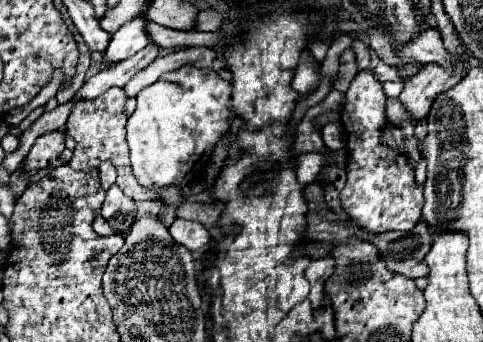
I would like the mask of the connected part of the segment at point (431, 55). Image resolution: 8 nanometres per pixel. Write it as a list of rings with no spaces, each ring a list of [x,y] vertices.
[[[424,29],[418,39],[404,45],[400,57],[406,61],[416,59],[420,63],[440,63],[440,67],[448,67],[448,71],[452,71],[452,59],[442,45],[438,29]]]

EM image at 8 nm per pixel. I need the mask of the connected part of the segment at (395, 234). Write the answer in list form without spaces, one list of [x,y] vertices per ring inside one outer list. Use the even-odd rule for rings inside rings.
[[[420,221],[412,231],[390,231],[372,239],[378,247],[382,259],[388,269],[410,279],[428,277],[428,265],[424,263],[424,255],[432,247],[432,235],[428,225]]]

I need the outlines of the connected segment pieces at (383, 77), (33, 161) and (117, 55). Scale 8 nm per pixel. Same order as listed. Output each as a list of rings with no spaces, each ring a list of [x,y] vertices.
[[[380,61],[380,63],[378,63],[378,67],[374,69],[374,77],[376,77],[376,79],[380,79],[380,83],[400,79],[400,77],[398,77],[398,69],[396,69],[396,67],[390,67],[390,65],[382,63],[382,61]]]
[[[62,129],[44,133],[42,137],[38,137],[26,157],[24,173],[34,175],[40,171],[40,167],[48,167],[52,161],[56,161],[60,157],[60,153],[64,151],[64,139],[66,139],[66,133]]]
[[[136,17],[128,23],[124,23],[110,39],[102,61],[104,63],[118,63],[124,61],[128,57],[132,57],[134,53],[138,53],[140,49],[144,49],[150,39],[146,35],[146,19],[144,17]]]

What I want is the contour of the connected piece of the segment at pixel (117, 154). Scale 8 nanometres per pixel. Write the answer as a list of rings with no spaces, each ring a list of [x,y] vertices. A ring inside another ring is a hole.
[[[112,87],[108,89],[104,95],[100,95],[98,99],[92,101],[78,101],[68,117],[66,123],[66,133],[70,137],[76,139],[76,149],[72,159],[68,161],[68,165],[72,169],[90,169],[90,167],[98,167],[102,161],[112,161],[116,171],[118,171],[118,185],[120,189],[134,201],[144,201],[144,199],[156,199],[156,191],[154,189],[144,189],[138,185],[136,177],[132,175],[130,169],[130,159],[128,159],[128,143],[126,143],[126,115],[124,115],[124,105],[126,105],[126,97],[124,91],[120,87]]]

